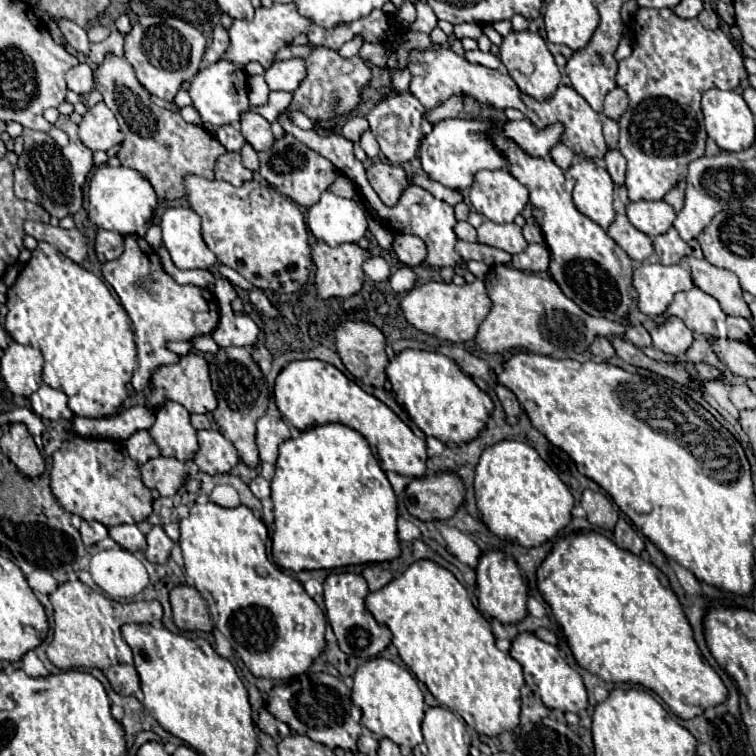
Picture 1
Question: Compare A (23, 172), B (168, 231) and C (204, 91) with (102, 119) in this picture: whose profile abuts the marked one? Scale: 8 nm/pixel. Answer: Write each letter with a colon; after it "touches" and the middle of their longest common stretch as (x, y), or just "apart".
A: touches (81, 140)
B: apart
C: apart

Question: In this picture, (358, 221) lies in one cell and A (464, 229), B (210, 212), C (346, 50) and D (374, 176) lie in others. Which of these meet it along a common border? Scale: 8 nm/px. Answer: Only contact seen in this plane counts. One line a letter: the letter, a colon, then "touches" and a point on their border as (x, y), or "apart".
A: apart
B: touches (307, 229)
C: apart
D: apart

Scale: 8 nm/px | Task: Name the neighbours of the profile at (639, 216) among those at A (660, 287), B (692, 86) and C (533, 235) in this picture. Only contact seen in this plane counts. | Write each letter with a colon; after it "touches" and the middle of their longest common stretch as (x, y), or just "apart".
A: apart
B: touches (646, 200)
C: apart

